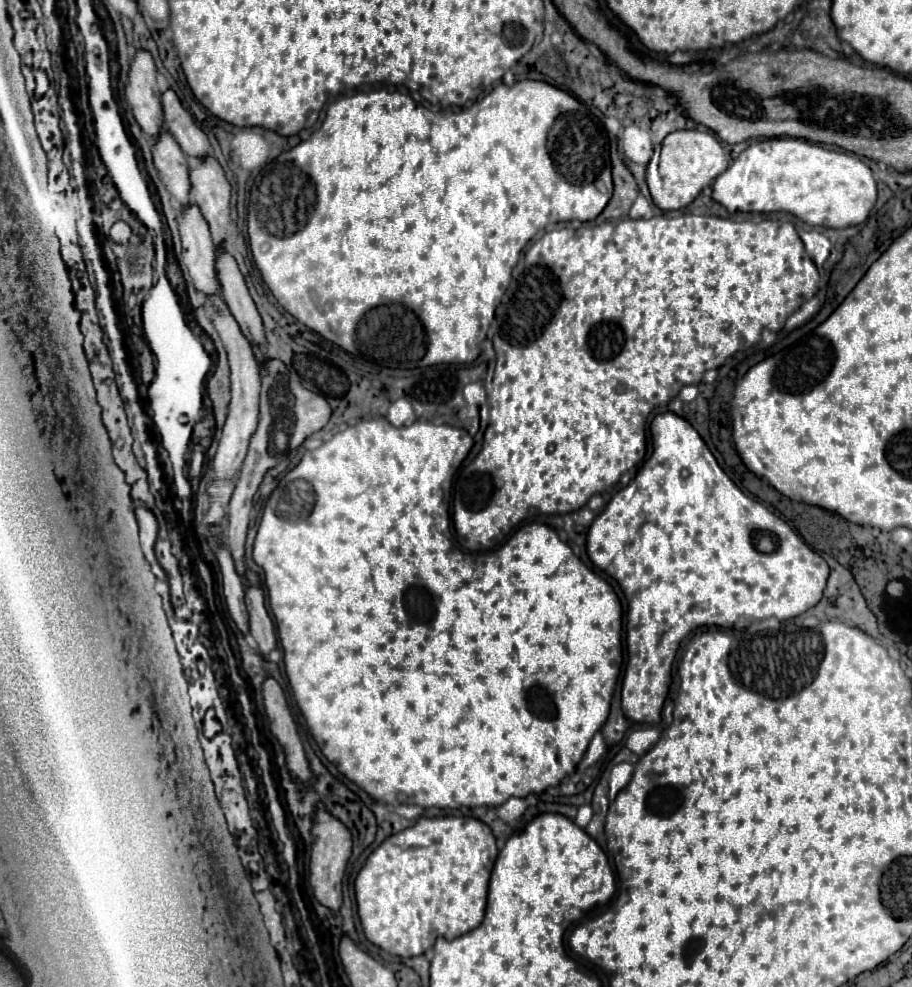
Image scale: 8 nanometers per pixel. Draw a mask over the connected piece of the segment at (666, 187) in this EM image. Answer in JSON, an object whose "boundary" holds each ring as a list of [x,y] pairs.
{"boundary":[[[701,130],[671,132],[661,144],[660,160],[650,160],[646,169],[646,182],[655,206],[661,210],[679,210],[689,206],[703,188],[729,166],[730,159],[733,160],[711,132]]]}

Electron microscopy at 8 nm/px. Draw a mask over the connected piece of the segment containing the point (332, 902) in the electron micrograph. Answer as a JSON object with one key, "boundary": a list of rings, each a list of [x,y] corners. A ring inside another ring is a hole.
{"boundary":[[[319,806],[317,810],[317,818],[315,818],[315,824],[313,824],[313,836],[317,838],[315,844],[313,844],[313,852],[311,852],[311,888],[313,888],[313,894],[315,898],[325,906],[329,908],[331,912],[339,912],[341,908],[341,880],[343,880],[343,874],[345,874],[345,868],[347,868],[347,860],[351,856],[351,834],[349,830],[339,822],[335,820],[329,812],[325,812],[323,806]]]}

